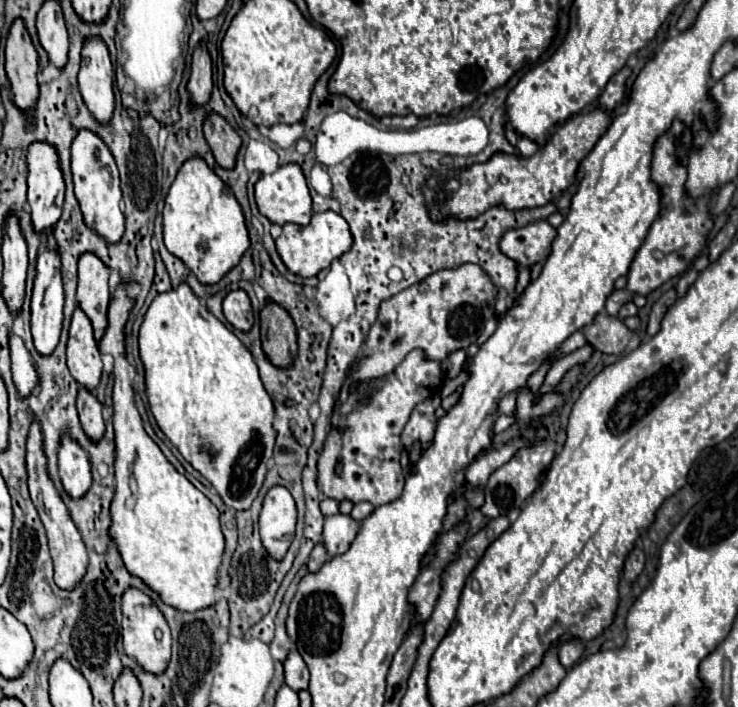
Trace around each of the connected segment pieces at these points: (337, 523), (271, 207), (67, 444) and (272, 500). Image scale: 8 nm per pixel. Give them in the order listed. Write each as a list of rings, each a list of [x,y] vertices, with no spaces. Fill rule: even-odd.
[[[333,515],[325,519],[323,529],[323,543],[327,547],[327,553],[341,555],[355,541],[359,533],[359,521],[355,521],[351,515]]]
[[[287,163],[279,167],[273,175],[261,175],[261,179],[255,183],[255,201],[257,201],[259,211],[271,223],[309,225],[311,221],[311,195],[309,195],[309,187],[307,187],[303,169],[297,163]]]
[[[69,435],[61,437],[59,445],[59,475],[65,491],[71,497],[83,497],[91,483],[91,461],[83,447]]]
[[[275,485],[273,489],[267,491],[259,515],[261,541],[271,557],[281,559],[287,553],[295,537],[295,523],[297,523],[297,509],[289,489]]]

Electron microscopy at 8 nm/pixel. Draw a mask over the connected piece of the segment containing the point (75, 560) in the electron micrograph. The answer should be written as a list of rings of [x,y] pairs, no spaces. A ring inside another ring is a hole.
[[[31,421],[31,429],[29,429],[29,437],[27,437],[27,485],[29,485],[29,493],[33,499],[33,505],[47,529],[47,537],[49,537],[49,549],[51,549],[51,557],[55,563],[55,583],[61,589],[71,589],[79,583],[79,579],[83,577],[85,569],[87,569],[87,551],[85,551],[85,543],[81,541],[81,533],[77,529],[77,525],[73,523],[67,505],[63,503],[59,491],[55,489],[53,479],[47,473],[47,457],[43,451],[43,431],[39,421]]]

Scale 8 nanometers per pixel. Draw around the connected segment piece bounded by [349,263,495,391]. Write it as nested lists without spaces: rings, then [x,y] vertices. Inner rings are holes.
[[[471,263],[463,265],[459,269],[437,271],[429,277],[425,277],[423,281],[403,289],[401,293],[393,295],[391,299],[387,299],[379,305],[377,319],[365,337],[365,349],[361,351],[361,355],[357,359],[357,367],[351,369],[351,373],[349,373],[351,391],[355,391],[357,383],[373,381],[373,379],[379,379],[379,377],[393,373],[393,369],[413,349],[421,349],[429,361],[445,361],[457,349],[467,351],[469,345],[477,343],[485,323],[493,315],[493,309],[495,309],[495,287],[491,285],[489,277],[477,265],[471,265]]]

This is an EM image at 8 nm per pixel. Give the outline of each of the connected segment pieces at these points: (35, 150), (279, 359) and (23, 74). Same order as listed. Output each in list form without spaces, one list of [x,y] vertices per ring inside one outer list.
[[[45,141],[31,143],[29,153],[27,153],[27,165],[29,165],[27,201],[31,203],[31,219],[33,219],[33,225],[37,231],[45,231],[47,227],[51,227],[59,221],[63,195],[65,195],[65,181],[63,181],[63,171],[59,165],[57,149]]]
[[[267,301],[259,313],[259,321],[263,351],[271,363],[277,367],[291,365],[297,355],[297,329],[287,309],[275,301]]]
[[[21,17],[15,19],[15,23],[11,25],[5,57],[7,57],[5,69],[11,81],[13,101],[21,111],[27,113],[33,109],[39,95],[39,87],[37,87],[39,65],[37,65],[37,51]]]

